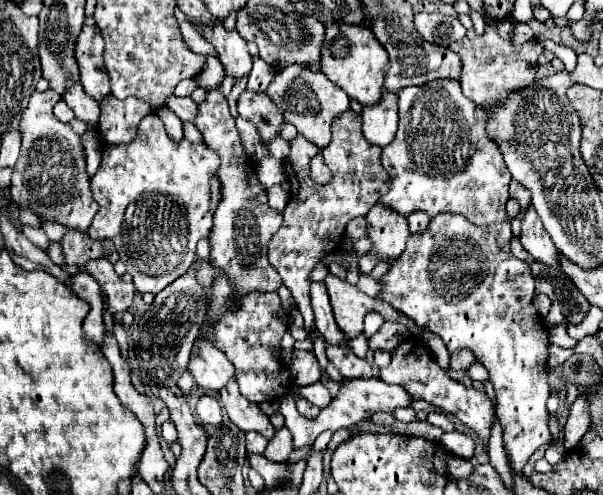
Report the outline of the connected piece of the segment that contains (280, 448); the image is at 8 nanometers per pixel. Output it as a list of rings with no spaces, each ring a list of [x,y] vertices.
[[[278,429],[274,437],[270,439],[264,455],[270,461],[288,461],[288,455],[292,451],[292,435],[286,429]]]

